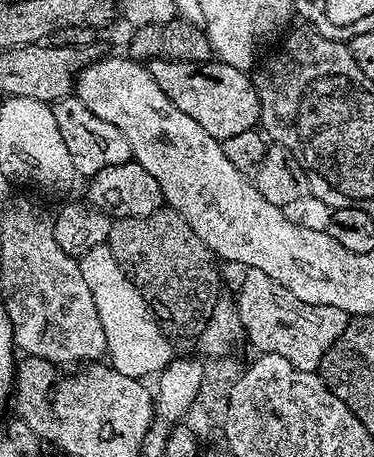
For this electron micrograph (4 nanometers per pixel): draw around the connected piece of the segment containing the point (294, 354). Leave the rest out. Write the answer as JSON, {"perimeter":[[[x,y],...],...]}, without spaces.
{"perimeter":[[[250,268],[244,275],[235,295],[244,339],[249,339],[258,348],[258,353],[279,354],[279,358],[287,358],[287,362],[299,370],[317,372],[323,354],[327,354],[335,338],[347,330],[350,316],[339,310],[339,306],[315,306],[299,302],[291,290],[283,290],[283,286],[267,278],[263,270]]]}

